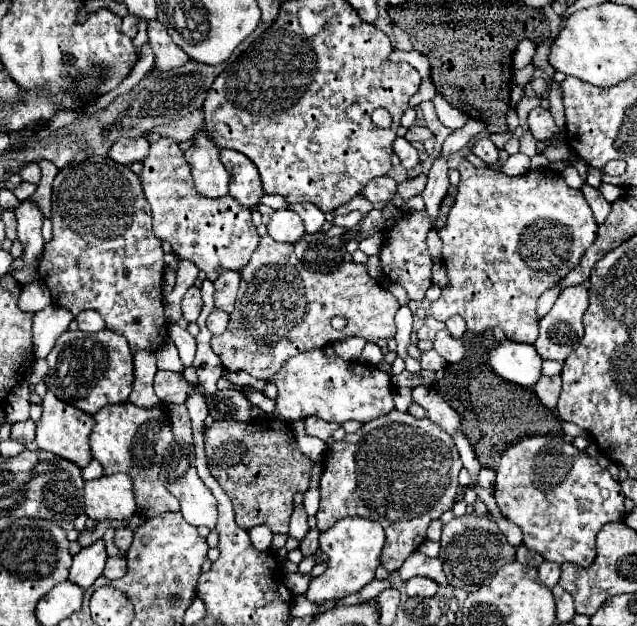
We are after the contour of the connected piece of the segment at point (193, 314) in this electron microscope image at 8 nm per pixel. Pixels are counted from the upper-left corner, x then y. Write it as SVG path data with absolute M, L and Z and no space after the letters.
M190 287L182 299L182 315L186 321L196 321L202 309L202 297L198 287Z

